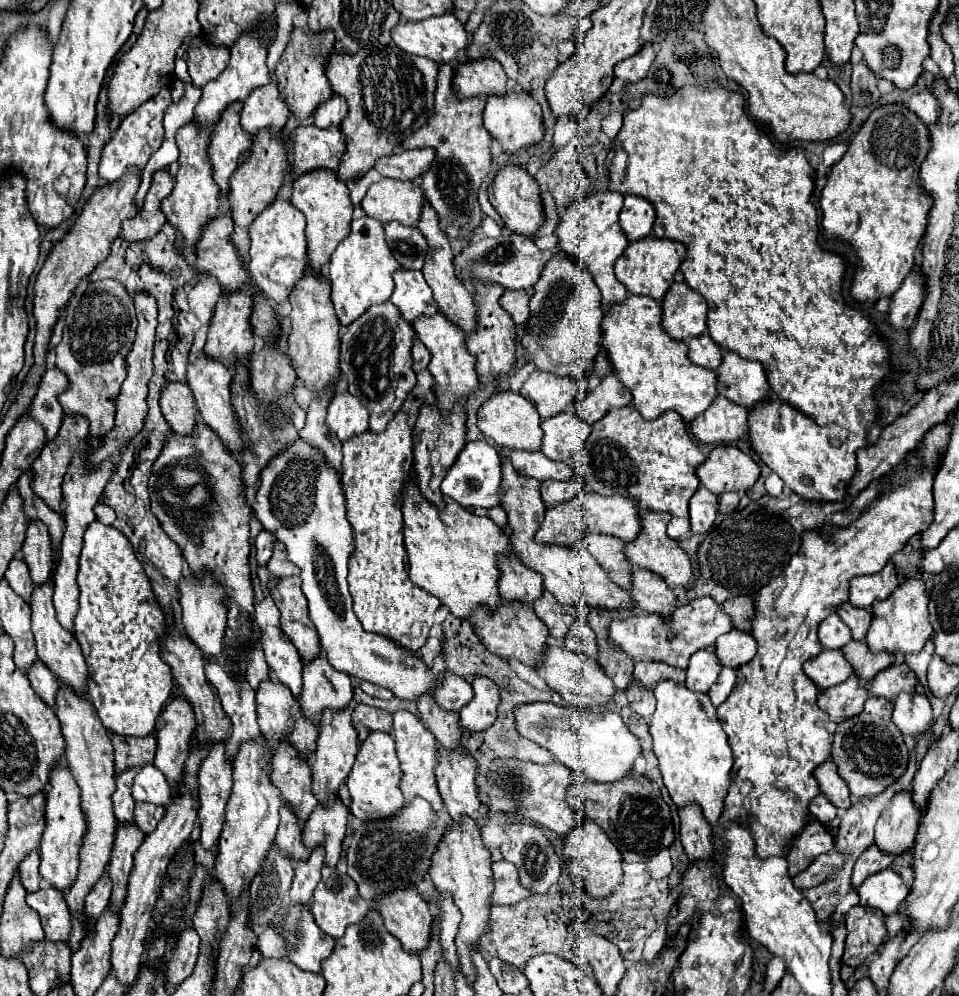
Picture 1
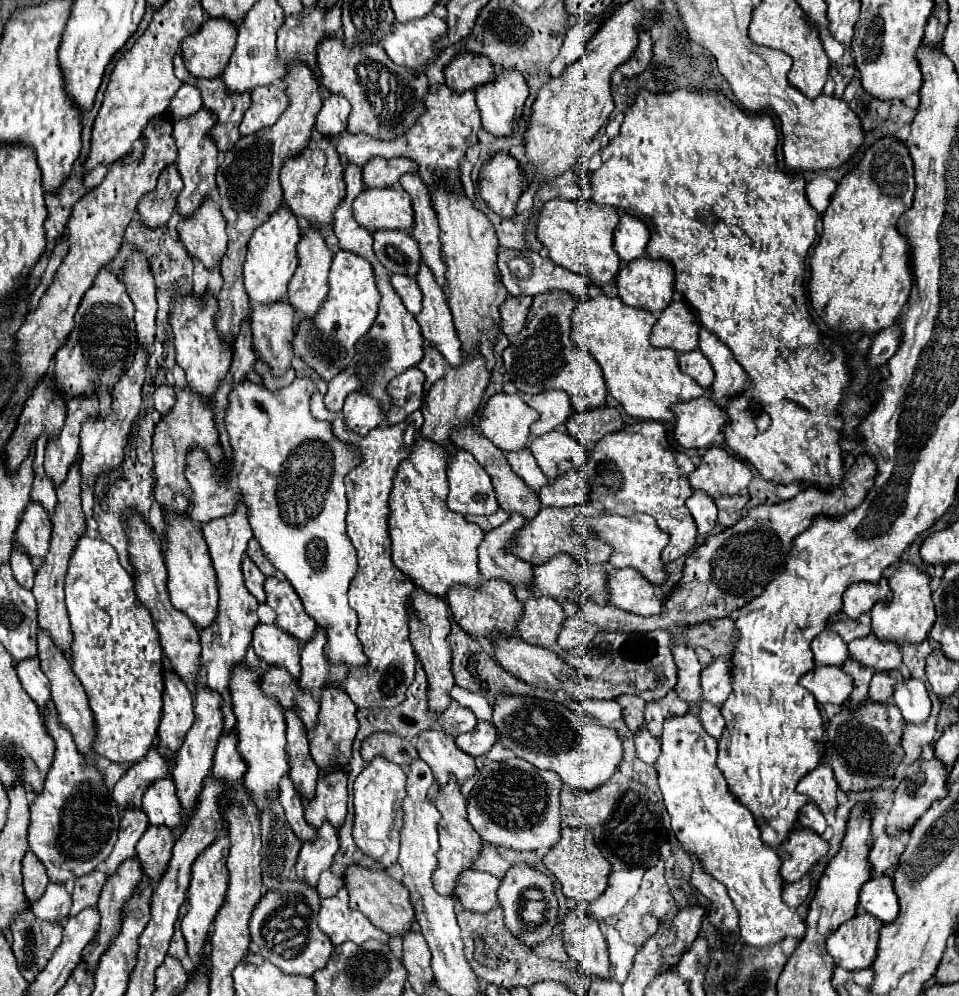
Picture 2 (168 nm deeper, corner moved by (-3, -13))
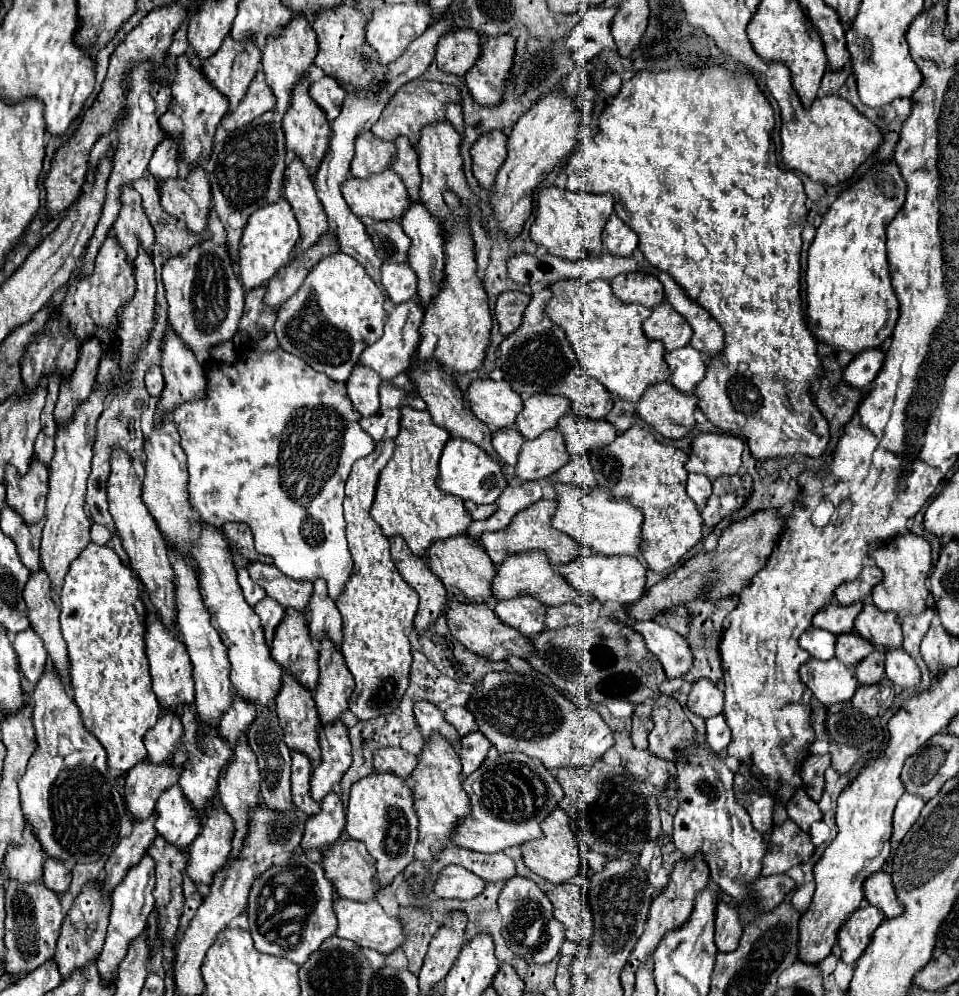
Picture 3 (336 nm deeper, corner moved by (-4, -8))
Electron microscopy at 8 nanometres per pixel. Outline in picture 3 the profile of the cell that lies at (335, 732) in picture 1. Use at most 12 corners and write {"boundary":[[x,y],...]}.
{"boundary":[[321,642],[313,700],[321,726],[349,710],[355,682],[341,652]]}

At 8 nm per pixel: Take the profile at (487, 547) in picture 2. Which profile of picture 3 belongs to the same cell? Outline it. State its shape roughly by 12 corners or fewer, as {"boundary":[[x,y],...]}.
{"boundary":[[537,482],[507,486],[497,512],[473,522],[467,536],[505,530],[513,516],[543,498]]}

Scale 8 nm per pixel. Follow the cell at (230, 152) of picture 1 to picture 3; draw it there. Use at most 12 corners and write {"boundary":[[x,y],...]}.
{"boundary":[[223,46],[201,64],[237,110],[261,62],[257,46]]}

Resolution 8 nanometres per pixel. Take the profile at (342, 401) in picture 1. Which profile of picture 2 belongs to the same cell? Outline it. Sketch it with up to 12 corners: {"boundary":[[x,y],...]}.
{"boundary":[[364,391],[346,397],[344,419],[368,435],[384,421],[380,403]]}

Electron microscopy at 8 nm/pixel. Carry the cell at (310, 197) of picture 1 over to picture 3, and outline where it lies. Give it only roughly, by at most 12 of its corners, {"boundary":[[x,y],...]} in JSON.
{"boundary":[[295,88],[283,118],[287,150],[317,170],[329,150],[323,110]]}

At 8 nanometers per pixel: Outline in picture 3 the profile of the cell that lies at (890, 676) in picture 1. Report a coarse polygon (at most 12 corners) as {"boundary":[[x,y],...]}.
{"boundary":[[875,650],[855,670],[859,684],[879,684],[885,652]]}

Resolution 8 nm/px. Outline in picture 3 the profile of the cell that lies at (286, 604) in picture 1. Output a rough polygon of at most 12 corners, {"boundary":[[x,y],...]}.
{"boundary":[[249,562],[251,578],[285,610],[309,610],[311,582],[275,566]]}

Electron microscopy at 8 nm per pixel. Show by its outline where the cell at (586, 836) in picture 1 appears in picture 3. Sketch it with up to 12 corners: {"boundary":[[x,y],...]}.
{"boundary":[[559,808],[543,838],[525,842],[523,860],[551,884],[583,870],[581,848]]}

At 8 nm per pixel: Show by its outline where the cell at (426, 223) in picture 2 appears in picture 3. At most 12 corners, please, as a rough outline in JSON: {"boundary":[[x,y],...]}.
{"boundary":[[397,138],[391,168],[409,198],[419,202],[419,156],[407,138]]}

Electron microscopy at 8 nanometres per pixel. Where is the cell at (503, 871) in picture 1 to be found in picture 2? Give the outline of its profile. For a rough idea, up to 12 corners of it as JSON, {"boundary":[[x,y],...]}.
{"boundary":[[470,869],[458,875],[454,895],[466,911],[498,905],[500,879]]}

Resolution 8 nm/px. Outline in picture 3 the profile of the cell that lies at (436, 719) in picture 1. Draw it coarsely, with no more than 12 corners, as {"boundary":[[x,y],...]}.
{"boundary":[[391,538],[393,564],[419,594],[415,632],[445,616],[449,594],[427,562]]}

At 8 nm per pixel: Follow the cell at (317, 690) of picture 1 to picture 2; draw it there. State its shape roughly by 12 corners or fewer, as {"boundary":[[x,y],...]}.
{"boundary":[[314,631],[300,651],[300,687],[320,693],[340,685],[348,667],[330,667],[326,631]]}

